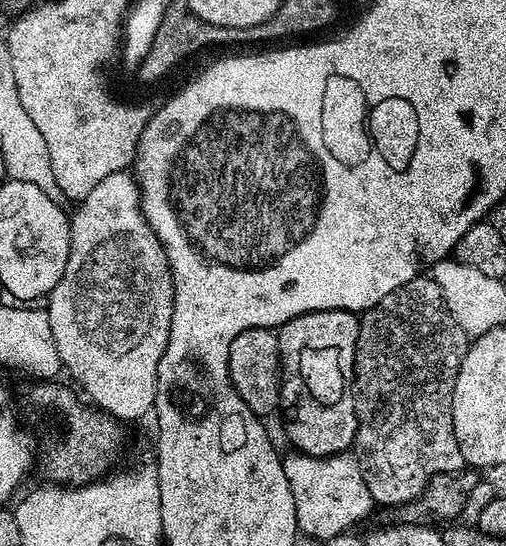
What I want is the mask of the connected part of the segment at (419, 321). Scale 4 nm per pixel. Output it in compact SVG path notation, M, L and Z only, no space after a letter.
M428 274L415 276L410 282L398 286L386 298L379 300L373 308L367 309L359 317L360 329L358 330L358 342L354 354L354 366L352 367L352 397L354 398L354 410L356 411L356 439L354 441L354 455L361 467L362 477L366 487L370 490L377 505L404 504L407 500L415 501L427 489L427 486L435 476L441 476L443 472L459 473L465 467L462 454L458 450L458 438L454 434L454 414L452 403L454 402L454 382L460 373L462 358L468 352L470 339L467 335L461 335L460 328L452 323L452 319L445 315L445 308L441 305L441 295L438 294L438 285L431 280Z

